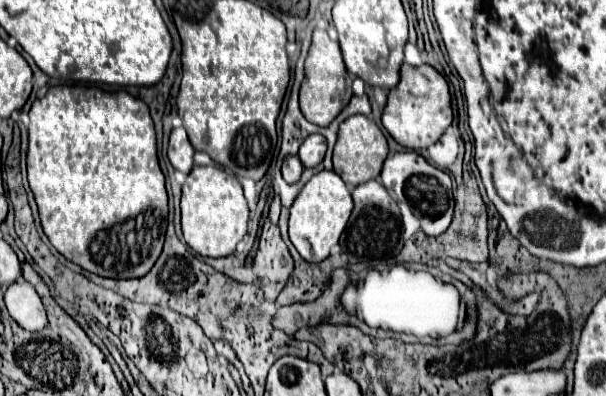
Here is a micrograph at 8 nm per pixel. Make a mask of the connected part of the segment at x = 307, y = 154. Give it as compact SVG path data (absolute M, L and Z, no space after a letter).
M315 133L311 137L307 137L307 141L303 141L301 149L299 149L299 159L305 167L317 167L327 151L327 141L323 135Z

